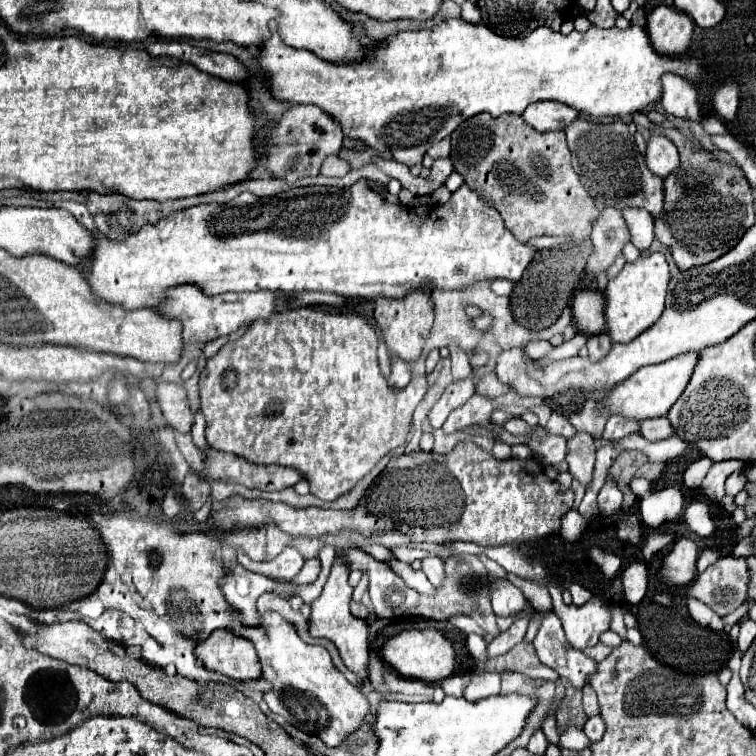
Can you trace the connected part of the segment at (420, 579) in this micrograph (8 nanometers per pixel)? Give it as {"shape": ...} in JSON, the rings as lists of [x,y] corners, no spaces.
{"shape":[[[392,559],[389,565],[392,570],[404,580],[408,587],[422,594],[433,595],[435,588],[429,582],[423,571],[413,570],[409,564],[400,562],[396,559]]]}

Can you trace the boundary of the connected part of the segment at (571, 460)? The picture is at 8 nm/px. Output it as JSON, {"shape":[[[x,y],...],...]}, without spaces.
{"shape":[[[578,432],[574,438],[568,440],[568,454],[566,454],[568,472],[584,488],[590,488],[590,482],[592,482],[594,456],[596,456],[596,446],[594,446],[594,440],[588,434]]]}

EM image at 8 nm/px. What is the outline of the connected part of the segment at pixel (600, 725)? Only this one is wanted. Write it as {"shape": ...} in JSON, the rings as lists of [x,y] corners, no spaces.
{"shape":[[[590,716],[590,718],[586,720],[586,724],[584,724],[582,730],[584,730],[584,734],[590,738],[590,742],[600,742],[606,726],[604,726],[604,722],[602,722],[600,716]]]}

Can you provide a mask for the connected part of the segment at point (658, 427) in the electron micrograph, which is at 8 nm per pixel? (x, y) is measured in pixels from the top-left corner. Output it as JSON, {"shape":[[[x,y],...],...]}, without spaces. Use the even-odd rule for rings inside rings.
{"shape":[[[666,416],[654,418],[654,420],[642,420],[640,430],[642,430],[642,436],[650,442],[658,442],[658,440],[666,440],[674,436],[674,428],[670,426]]]}

